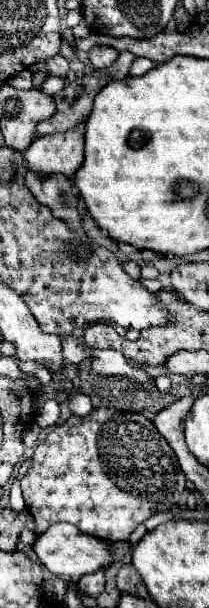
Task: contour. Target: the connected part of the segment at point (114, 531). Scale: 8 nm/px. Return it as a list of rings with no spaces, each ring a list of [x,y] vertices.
[[[94,409],[86,417],[74,415],[66,423],[56,425],[46,441],[36,445],[32,467],[24,473],[20,487],[26,507],[36,523],[34,537],[44,533],[52,523],[62,521],[106,541],[126,541],[148,517],[176,507],[186,489],[186,481],[172,447],[168,447],[168,441],[156,431],[150,419],[130,411],[110,413],[106,409]]]

